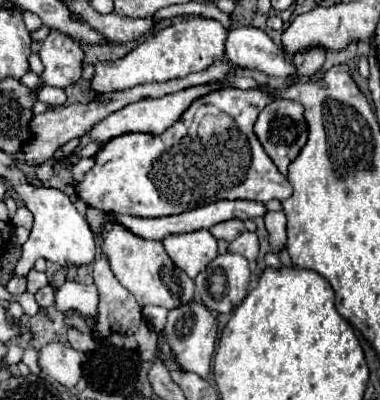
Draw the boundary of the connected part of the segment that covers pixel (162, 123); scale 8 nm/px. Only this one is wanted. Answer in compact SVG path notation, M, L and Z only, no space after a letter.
M213 84L213 86L193 86L193 88L187 88L187 90L175 92L175 94L167 94L163 98L145 98L145 100L139 100L135 104L127 104L121 110L113 112L107 118L103 118L101 122L97 122L91 128L89 138L95 140L95 142L109 142L109 140L113 140L117 136L123 136L123 134L129 134L129 132L161 134L161 132L165 132L169 126L173 126L179 120L179 116L189 108L189 104L193 100L197 100L199 96L207 94L209 90L215 90L215 88L219 88L219 84Z

